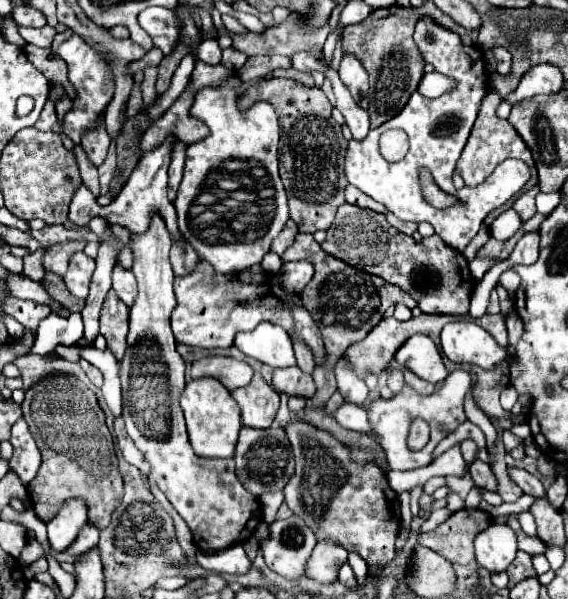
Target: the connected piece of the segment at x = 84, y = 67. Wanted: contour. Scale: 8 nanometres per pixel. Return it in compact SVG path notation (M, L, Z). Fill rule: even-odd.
M72 35L70 39L66 39L58 47L58 55L66 61L66 65L68 65L68 79L74 85L74 91L76 91L76 97L72 99L72 109L64 115L62 133L68 135L74 145L80 145L82 133L86 129L90 129L98 121L98 117L104 113L104 109L112 101L114 77L112 77L112 71L106 65L106 61L102 61L102 57L98 57L98 53L94 53L94 49L90 49L84 43L84 39L78 37L78 35Z

